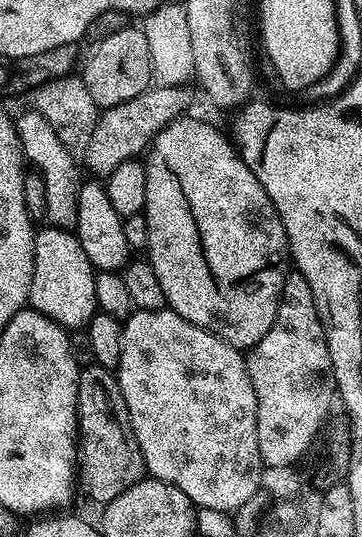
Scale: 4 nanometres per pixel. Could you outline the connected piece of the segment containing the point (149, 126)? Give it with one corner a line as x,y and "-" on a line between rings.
152,85
135,98
128,99
127,102
104,109
98,115
89,141
83,149
84,171
88,175
90,172
93,175
90,177
93,178
108,178
111,170
115,170
115,166
140,157
162,128
189,110
188,107
193,102
193,94
190,90
191,88
186,85
179,87

